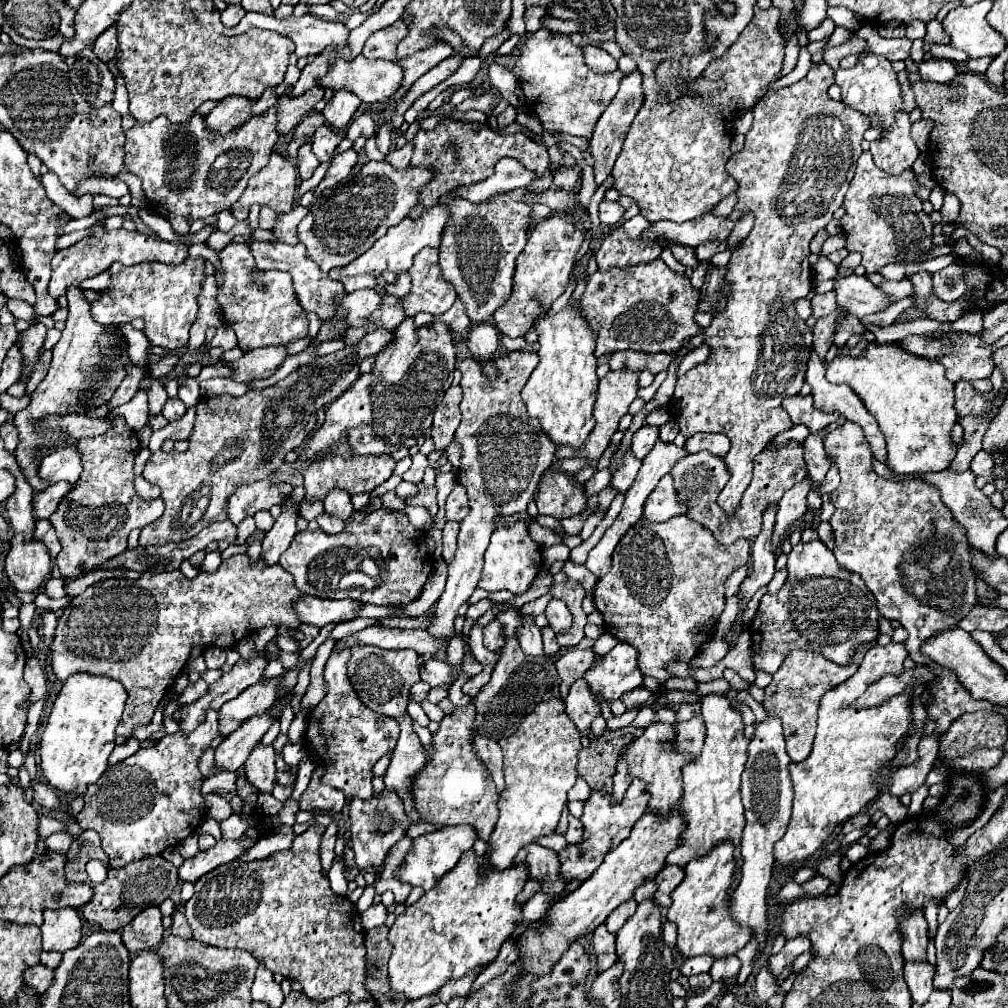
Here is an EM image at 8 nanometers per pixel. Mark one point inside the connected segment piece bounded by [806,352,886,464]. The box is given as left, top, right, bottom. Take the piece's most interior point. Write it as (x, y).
(829, 397)

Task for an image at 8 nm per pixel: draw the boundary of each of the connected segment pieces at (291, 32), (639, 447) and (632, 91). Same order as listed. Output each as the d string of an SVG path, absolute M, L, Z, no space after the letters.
M247 12L237 26L234 28L226 28L224 30L224 35L228 37L239 35L255 27L275 31L279 33L280 36L290 38L290 40L296 44L296 56L320 54L320 52L322 52L324 48L328 48L328 46L338 46L338 54L342 54L344 60L350 60L350 48L346 46L348 28L346 28L342 22L328 22L328 20L322 20L322 18L314 16L314 14L304 14L304 16L300 16L300 18L290 16L290 18L278 20L273 16L268 16L259 12Z
M642 426L638 432L634 432L634 438L632 438L632 452L638 460L642 460L656 444L658 440L658 434L660 430L656 426Z
M636 68L634 72L630 74L624 74L624 78L620 80L620 88L618 88L618 94L614 96L614 100L610 102L610 106L604 110L604 114L600 116L600 120L596 122L596 128L594 128L594 136L590 140L590 154L594 156L596 160L596 166L594 166L594 176L596 176L596 184L602 184L606 180L606 176L610 174L620 150L622 150L622 142L626 138L626 132L640 108L644 100L644 94L642 94L642 76L640 76L640 70Z

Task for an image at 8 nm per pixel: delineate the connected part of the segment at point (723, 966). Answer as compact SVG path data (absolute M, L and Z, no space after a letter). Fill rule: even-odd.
M736 956L718 958L710 968L712 980L728 980L728 978L734 978L738 972L740 972L740 960Z

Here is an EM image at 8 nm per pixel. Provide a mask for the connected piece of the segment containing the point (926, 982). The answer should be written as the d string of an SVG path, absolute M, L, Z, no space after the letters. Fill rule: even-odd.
M904 960L904 980L910 988L912 1000L918 1004L924 1004L924 1000L928 1000L928 996L932 994L934 986L932 986L932 978L934 978L934 966L924 962L924 960Z

